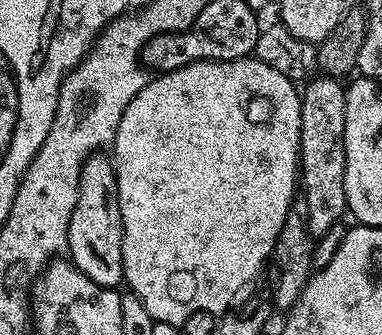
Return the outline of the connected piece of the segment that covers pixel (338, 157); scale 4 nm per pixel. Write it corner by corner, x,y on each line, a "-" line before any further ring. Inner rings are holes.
311,77
301,91
302,111
300,112
300,190
306,193
304,217
310,230
323,230
339,225
342,214
347,213
344,192
344,100
346,91
337,78

